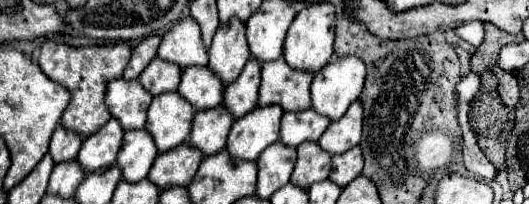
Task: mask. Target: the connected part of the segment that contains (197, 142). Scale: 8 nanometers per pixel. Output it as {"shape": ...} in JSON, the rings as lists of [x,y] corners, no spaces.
{"shape":[[[223,105],[215,107],[215,111],[197,111],[193,117],[189,145],[201,151],[203,157],[217,155],[225,149],[225,139],[231,123],[233,119],[227,115],[227,111],[223,111]]]}

